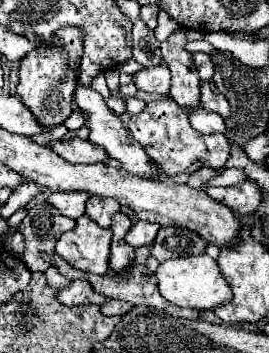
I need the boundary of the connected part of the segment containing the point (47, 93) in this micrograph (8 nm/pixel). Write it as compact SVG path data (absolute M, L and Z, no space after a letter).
M76 26L62 28L54 32L54 38L60 40L62 46L54 46L50 42L42 42L34 48L26 58L20 60L20 82L18 82L18 96L22 102L34 112L34 116L48 128L62 124L72 112L74 90L78 86L78 70L80 58L84 54L84 30Z

